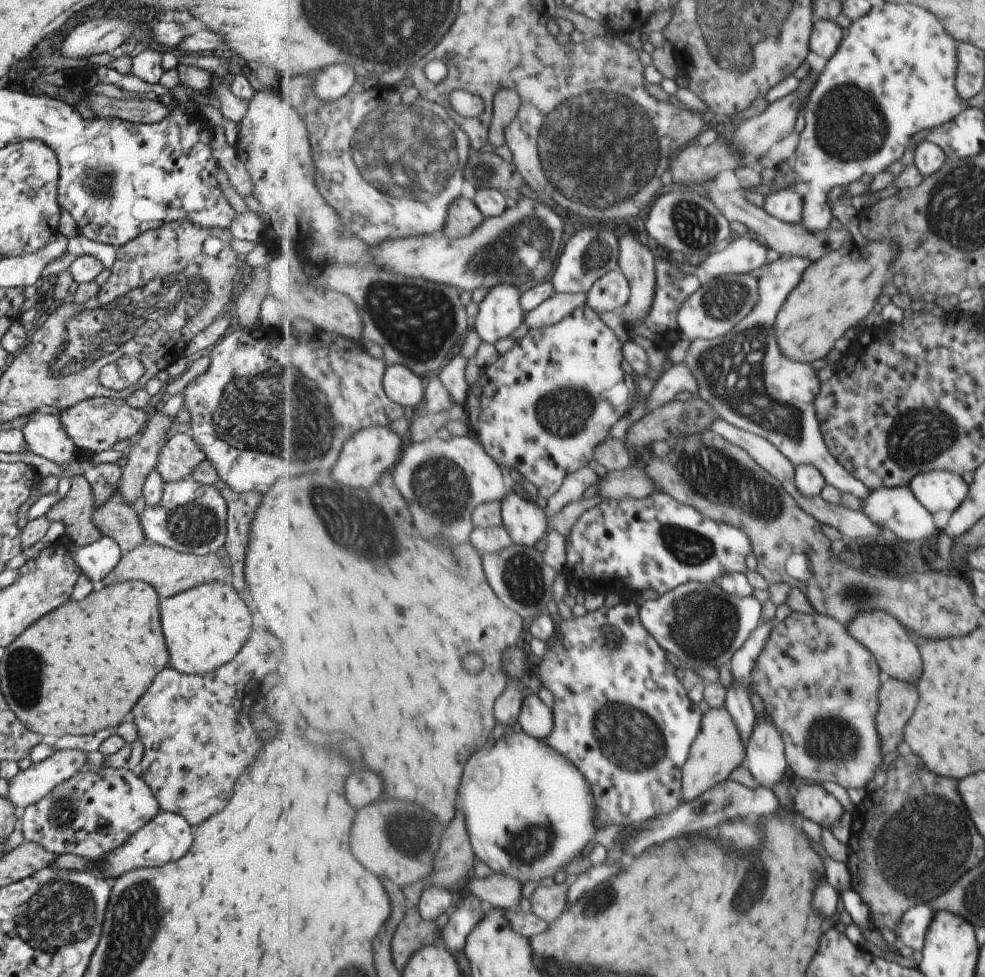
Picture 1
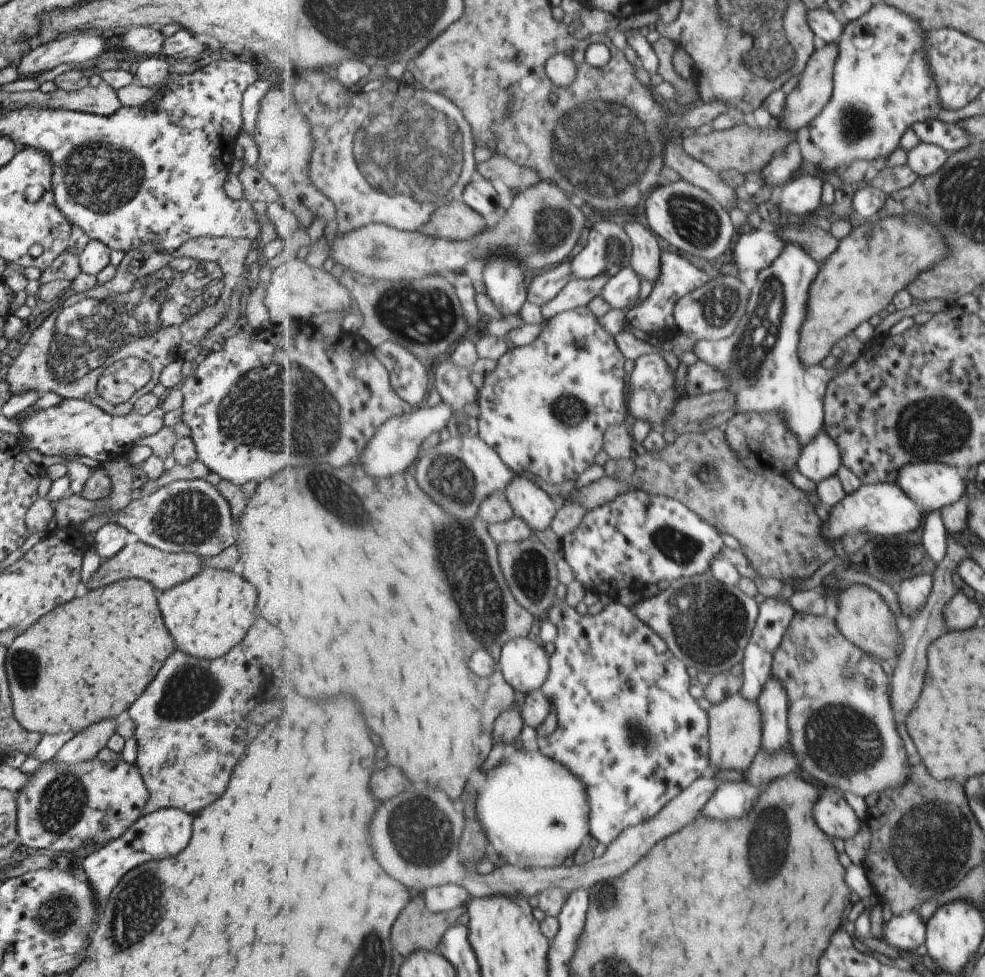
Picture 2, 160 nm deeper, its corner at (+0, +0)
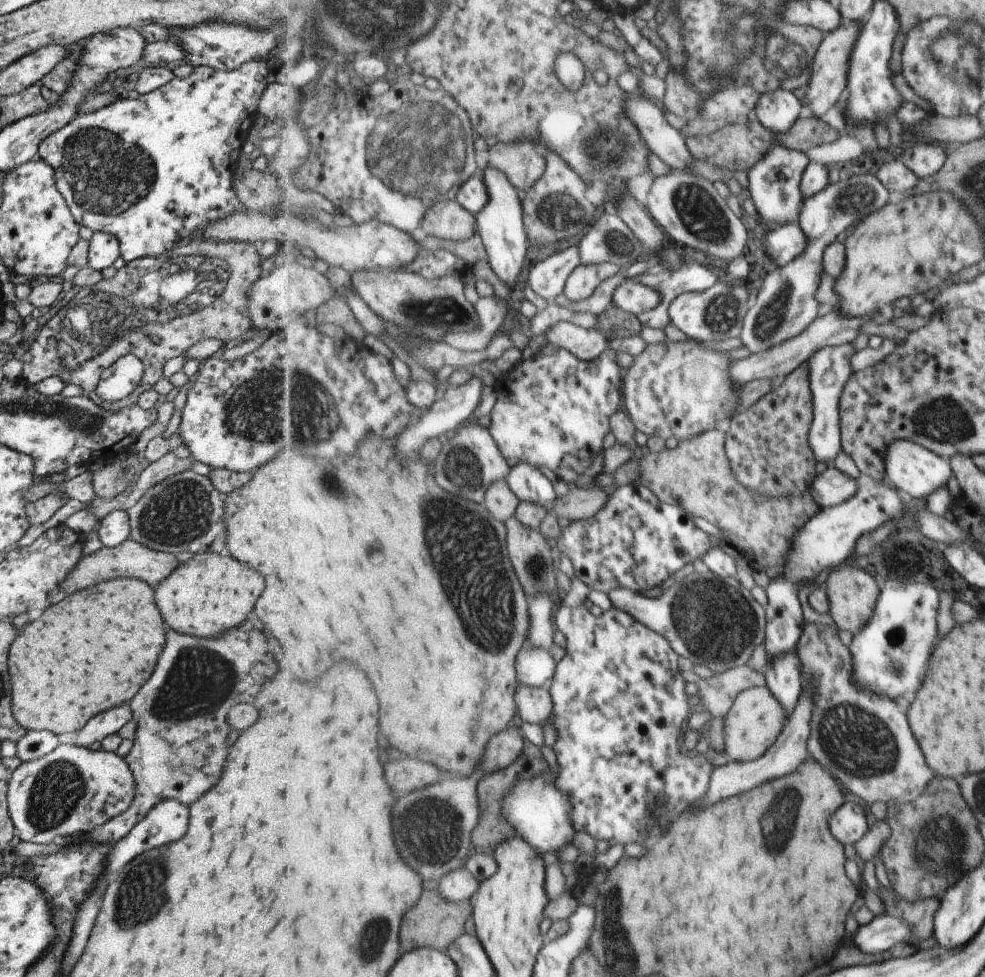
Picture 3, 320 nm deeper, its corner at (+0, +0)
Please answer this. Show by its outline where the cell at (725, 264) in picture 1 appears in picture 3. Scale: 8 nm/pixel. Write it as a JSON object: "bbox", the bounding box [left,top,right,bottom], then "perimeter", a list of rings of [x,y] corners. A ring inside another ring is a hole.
{"bbox":[767,222,810,266],"perimeter":[[[799,222],[771,228],[767,236],[767,254],[780,266],[785,266],[801,256],[810,242]]]}

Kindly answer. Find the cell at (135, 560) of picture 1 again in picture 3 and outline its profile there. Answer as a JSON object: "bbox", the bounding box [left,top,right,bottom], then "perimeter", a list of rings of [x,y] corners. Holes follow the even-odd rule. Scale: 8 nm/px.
{"bbox":[60,538,178,595],"perimeter":[[[127,538],[114,547],[102,546],[92,553],[79,557],[79,560],[72,566],[60,582],[60,591],[65,595],[70,595],[76,590],[93,586],[95,583],[116,578],[132,578],[147,584],[158,584],[175,567],[178,566],[174,555],[148,549],[146,546]]]}

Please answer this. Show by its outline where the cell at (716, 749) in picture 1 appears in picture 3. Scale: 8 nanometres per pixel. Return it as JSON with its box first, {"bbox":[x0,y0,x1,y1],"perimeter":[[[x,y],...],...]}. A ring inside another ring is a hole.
{"bbox":[726,684,789,761],"perimeter":[[[767,684],[751,687],[738,696],[726,717],[726,752],[732,760],[752,761],[761,758],[778,741],[789,722],[788,712]]]}

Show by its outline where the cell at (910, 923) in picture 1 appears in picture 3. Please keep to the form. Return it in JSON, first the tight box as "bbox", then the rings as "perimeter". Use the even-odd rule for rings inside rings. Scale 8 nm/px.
{"bbox":[854,912,912,956],"perimeter":[[[886,912],[874,917],[866,925],[856,930],[854,944],[864,953],[880,952],[887,956],[887,949],[899,942],[912,942],[912,928],[907,921]],[[861,932],[861,934],[859,934]]]}

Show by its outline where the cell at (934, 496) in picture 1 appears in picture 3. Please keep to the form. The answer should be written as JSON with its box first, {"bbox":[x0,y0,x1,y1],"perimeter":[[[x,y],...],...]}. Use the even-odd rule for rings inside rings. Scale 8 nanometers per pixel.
{"bbox":[886,439,953,500],"perimeter":[[[894,439],[886,452],[886,474],[890,485],[904,490],[913,498],[926,500],[934,490],[948,483],[953,471],[949,459],[929,450],[925,445],[911,439]]]}

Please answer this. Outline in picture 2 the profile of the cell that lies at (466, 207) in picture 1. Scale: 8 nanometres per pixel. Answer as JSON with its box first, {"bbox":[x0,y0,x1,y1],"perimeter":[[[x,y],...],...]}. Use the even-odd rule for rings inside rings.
{"bbox":[427,200,485,242],"perimeter":[[[459,200],[443,205],[438,213],[433,214],[427,231],[440,239],[450,239],[451,242],[469,242],[485,229],[483,215]]]}

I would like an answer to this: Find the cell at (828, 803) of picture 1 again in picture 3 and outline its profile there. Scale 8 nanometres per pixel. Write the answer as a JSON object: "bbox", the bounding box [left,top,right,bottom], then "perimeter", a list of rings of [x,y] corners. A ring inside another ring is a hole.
{"bbox":[831,802,871,845],"perimeter":[[[845,802],[831,817],[831,830],[843,844],[856,845],[871,828],[867,824],[866,807],[855,802]]]}

